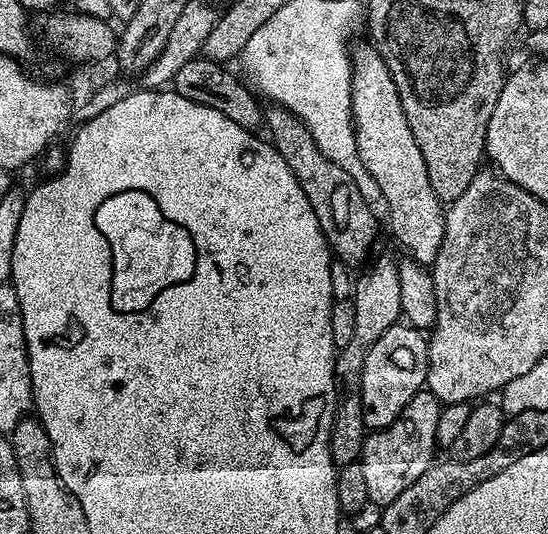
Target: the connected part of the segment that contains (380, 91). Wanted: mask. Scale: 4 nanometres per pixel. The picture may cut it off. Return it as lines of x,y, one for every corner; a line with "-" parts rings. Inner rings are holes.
363,41
351,50
350,76
356,149
364,169
380,185
382,203
390,210
390,231
409,258
423,265
433,264
444,239
446,211
442,199
432,189
432,181
428,181
428,168
424,166
416,137
412,137
412,129
408,129
408,117
404,117
388,65
373,43

